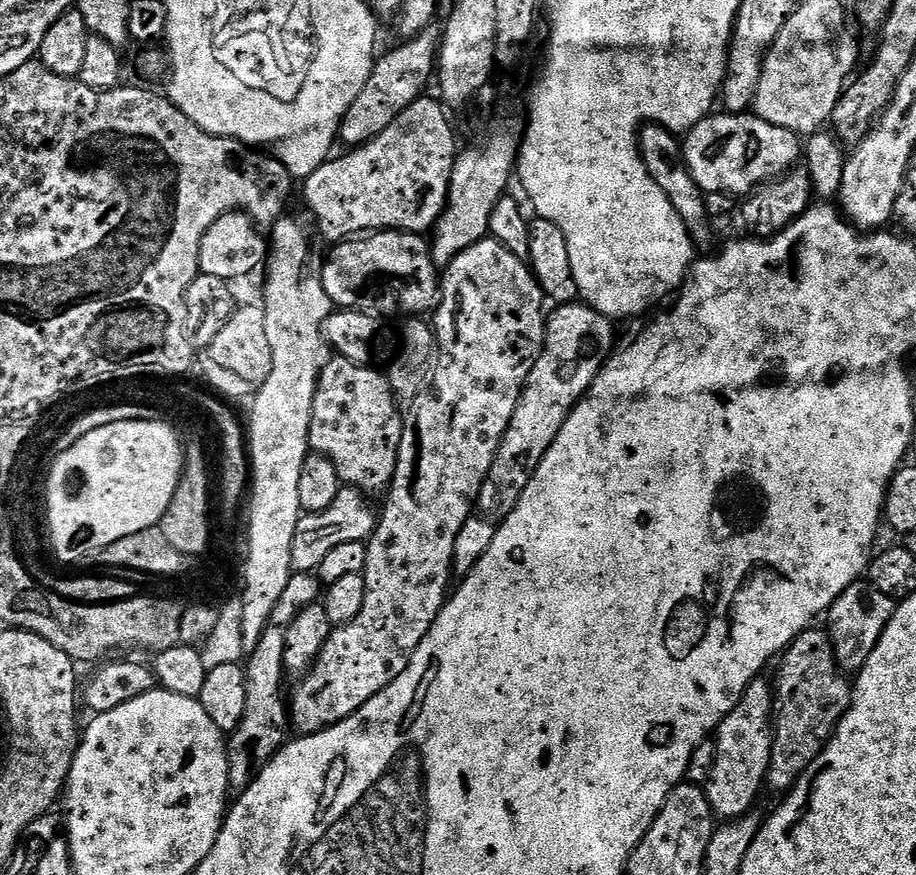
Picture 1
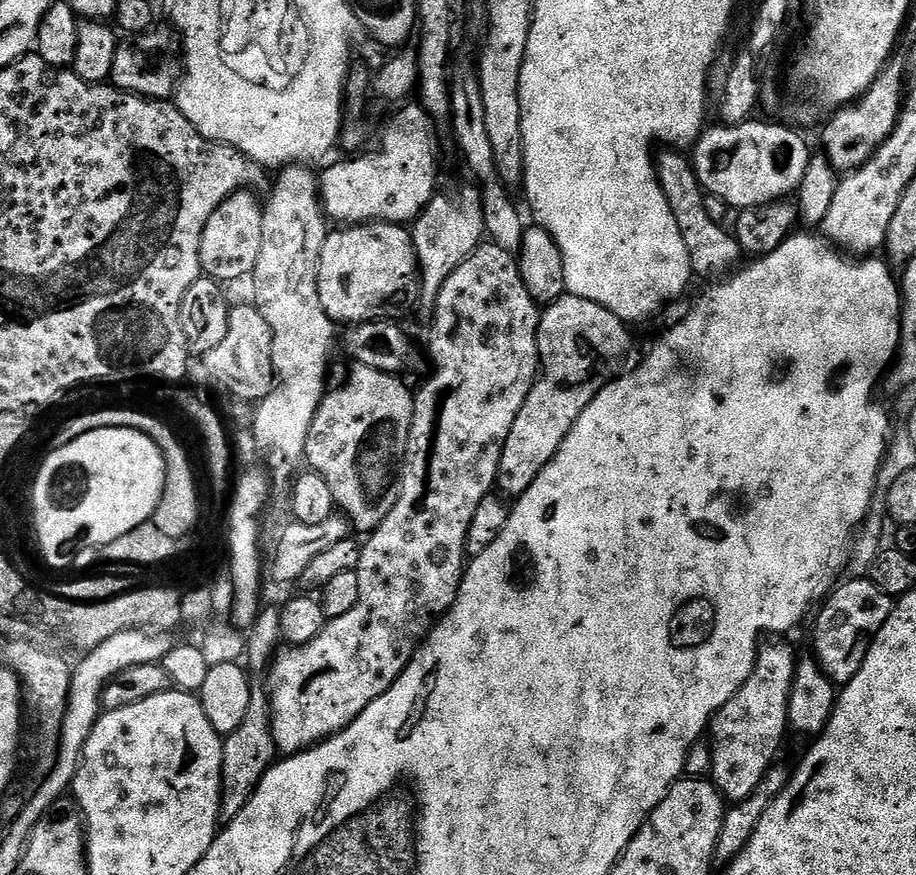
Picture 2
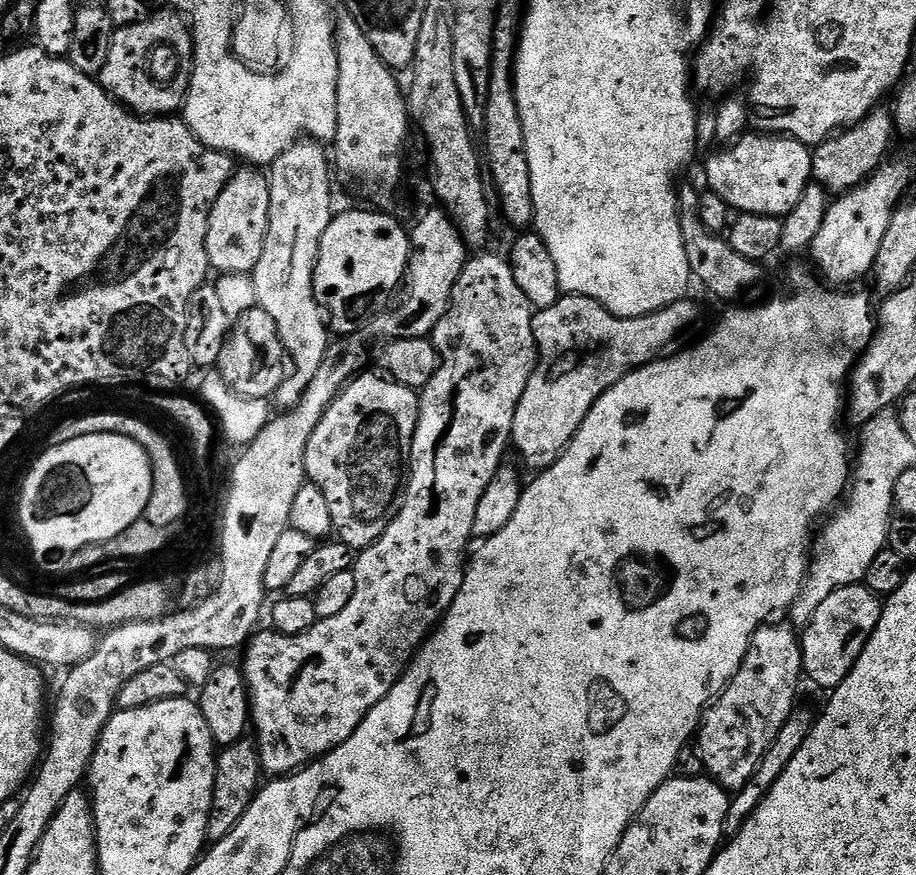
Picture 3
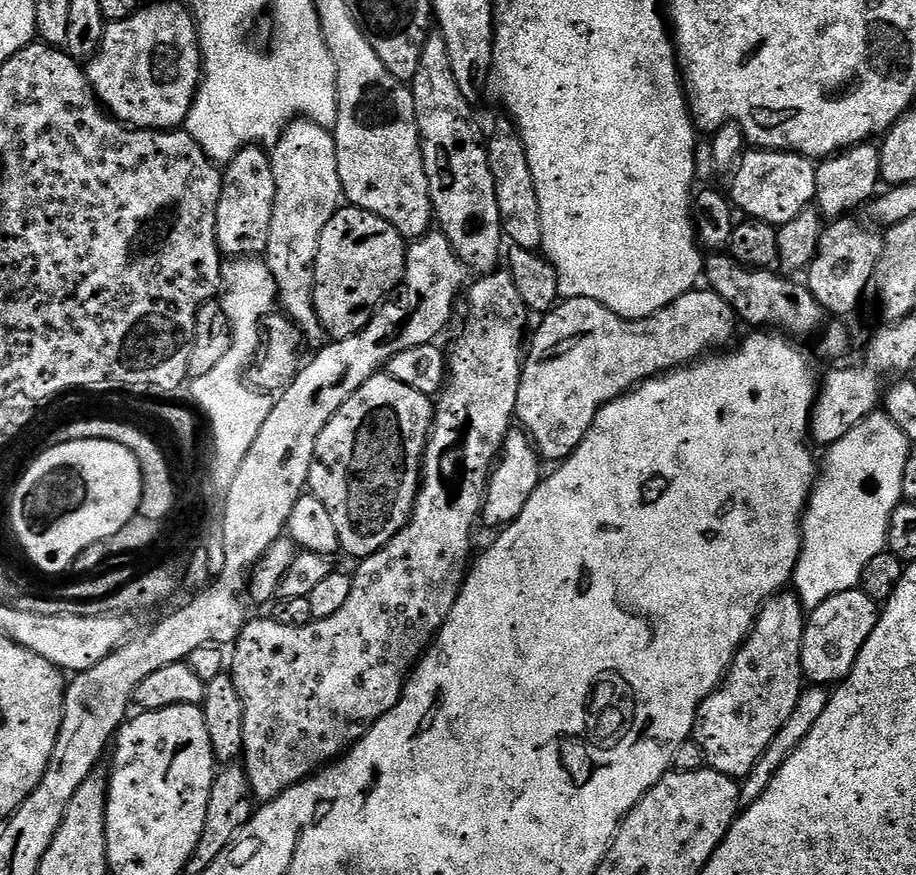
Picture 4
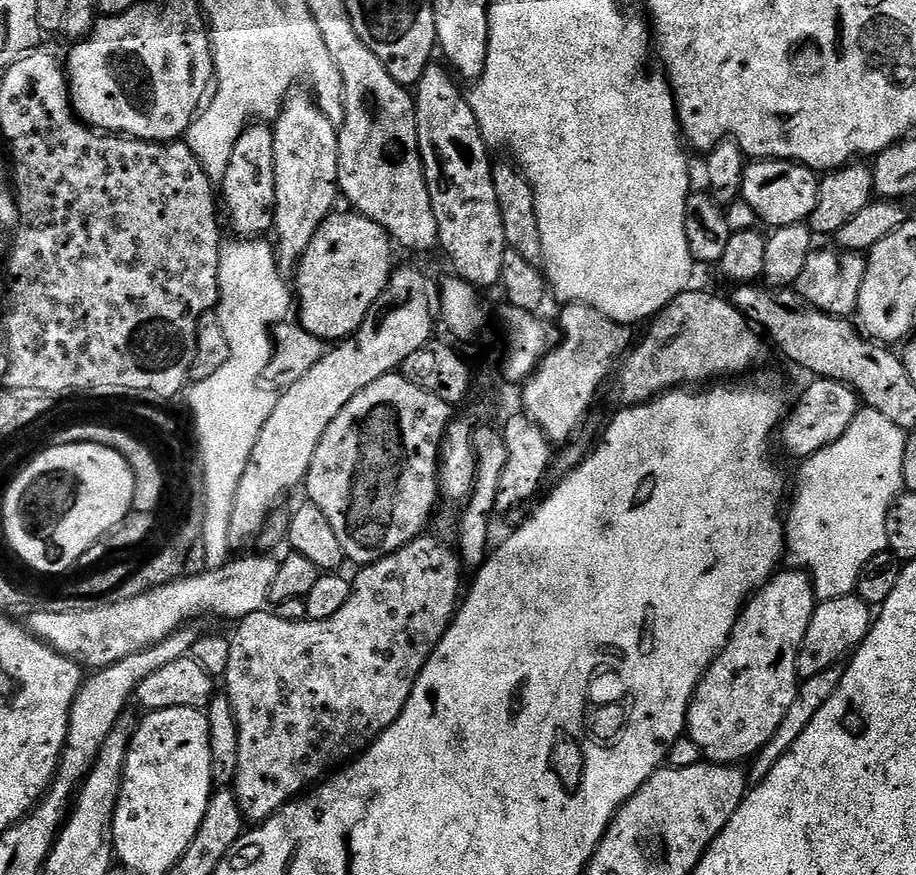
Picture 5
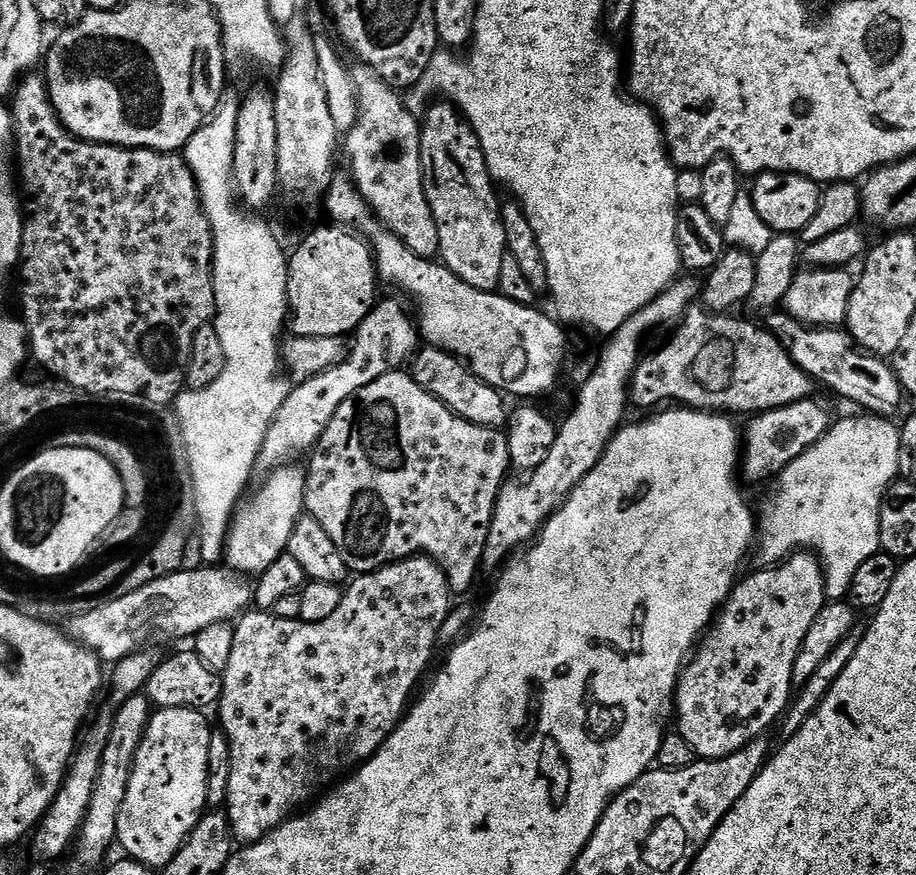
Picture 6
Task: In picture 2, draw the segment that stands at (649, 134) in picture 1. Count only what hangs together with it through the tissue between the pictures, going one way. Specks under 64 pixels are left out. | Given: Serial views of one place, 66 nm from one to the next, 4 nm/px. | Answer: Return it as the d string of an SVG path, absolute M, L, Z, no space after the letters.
M664 146L655 153L654 163L662 194L666 194L674 222L678 222L682 242L686 242L686 254L690 254L693 273L697 277L712 276L708 278L720 278L731 273L741 263L742 249L735 235L727 233L719 222L710 218L706 210L706 193L696 176L696 169L692 167L691 159L683 151Z

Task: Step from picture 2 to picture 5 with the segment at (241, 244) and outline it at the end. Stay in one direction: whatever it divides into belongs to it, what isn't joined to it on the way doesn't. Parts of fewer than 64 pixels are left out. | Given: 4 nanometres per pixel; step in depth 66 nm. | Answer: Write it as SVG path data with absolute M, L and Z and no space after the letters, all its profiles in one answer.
M253 123L240 135L238 142L234 142L234 150L230 150L230 166L226 166L218 192L222 197L222 212L227 227L229 224L237 237L260 238L273 231L276 210L274 134L267 123Z

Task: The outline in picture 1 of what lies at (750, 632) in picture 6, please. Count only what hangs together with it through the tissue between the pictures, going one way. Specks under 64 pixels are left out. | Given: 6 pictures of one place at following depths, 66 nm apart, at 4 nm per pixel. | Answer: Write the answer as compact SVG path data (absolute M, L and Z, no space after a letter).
M764 678L752 680L738 706L734 706L734 710L730 710L716 728L714 770L706 791L713 813L721 821L746 815L757 803L760 787L765 787L768 770L772 766L773 699L774 688L769 681L767 684Z

